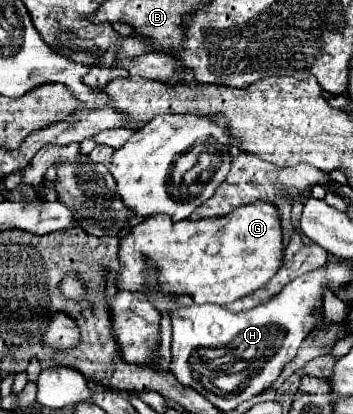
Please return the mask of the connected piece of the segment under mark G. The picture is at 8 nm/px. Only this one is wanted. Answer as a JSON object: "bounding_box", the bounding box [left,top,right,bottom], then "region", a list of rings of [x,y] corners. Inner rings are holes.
{"bounding_box":[115,204,283,306],"region":[[[249,204],[231,212],[223,220],[181,220],[171,222],[167,216],[151,216],[141,224],[133,226],[127,236],[119,242],[119,262],[121,270],[115,276],[115,286],[127,292],[143,292],[147,294],[147,264],[157,268],[157,288],[163,294],[175,296],[191,296],[195,304],[221,304],[227,306],[249,292],[265,286],[283,264],[283,238],[281,238],[281,220],[279,210],[271,208],[271,204]]]}

